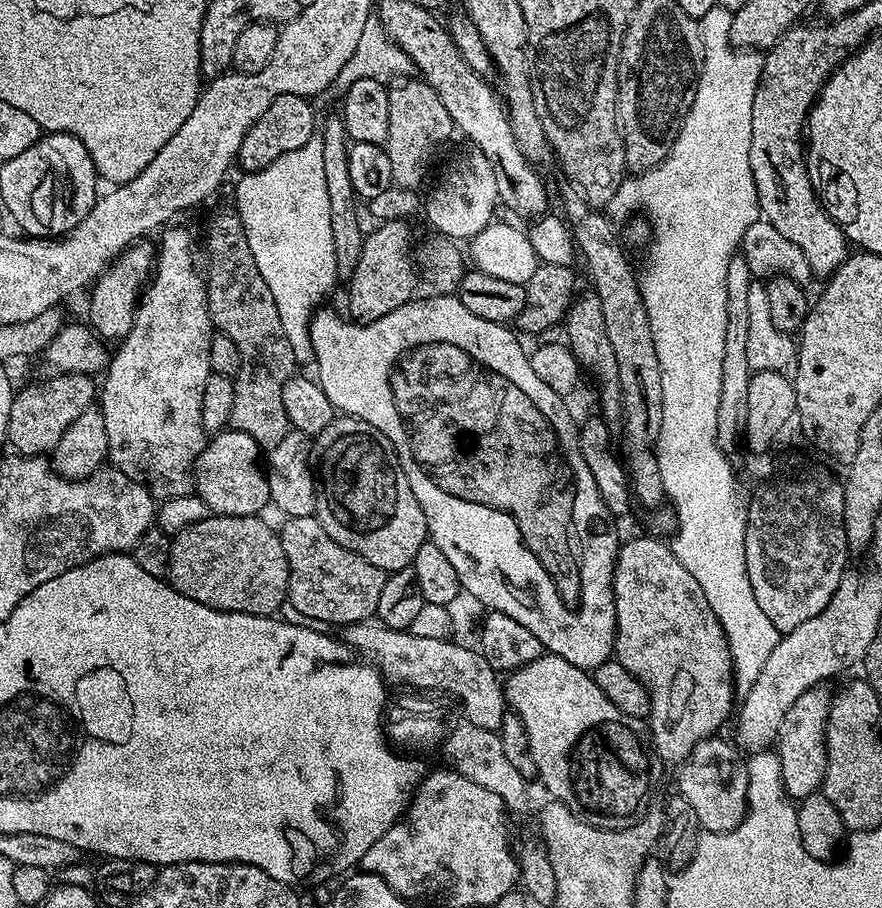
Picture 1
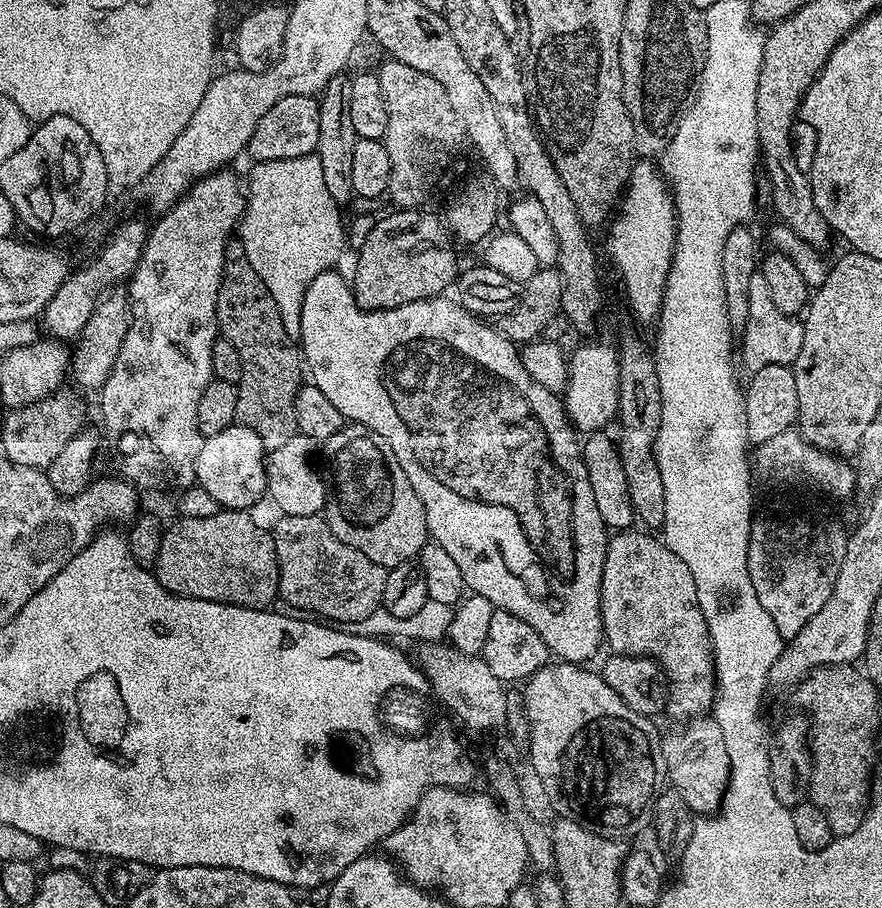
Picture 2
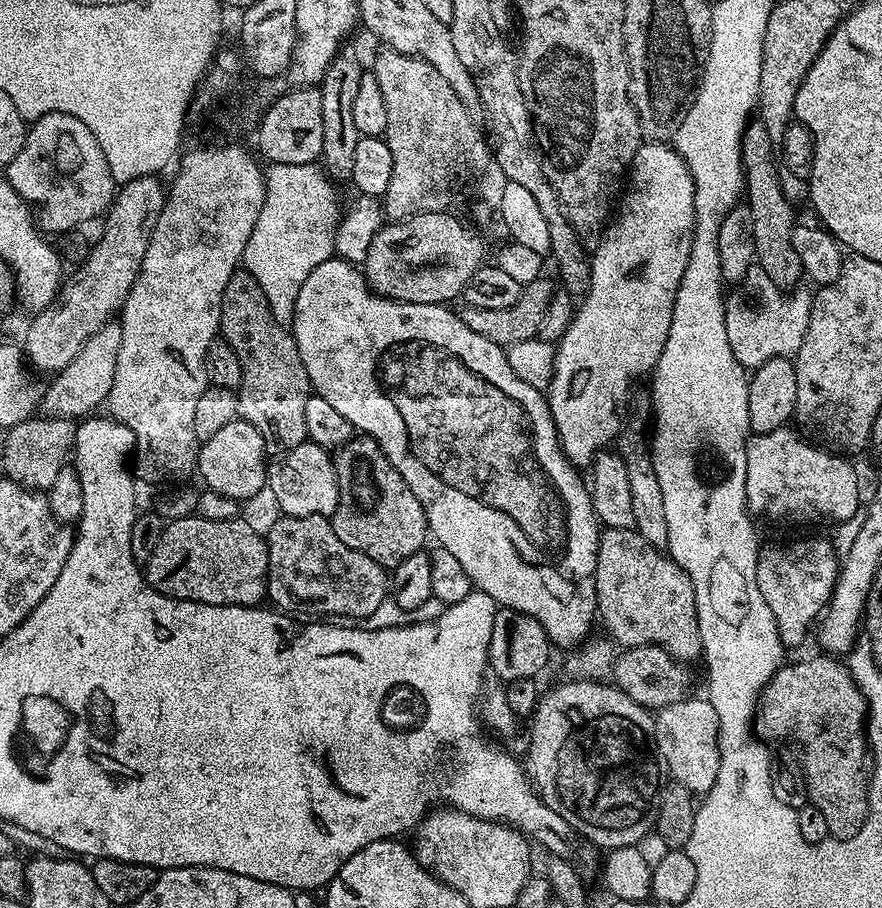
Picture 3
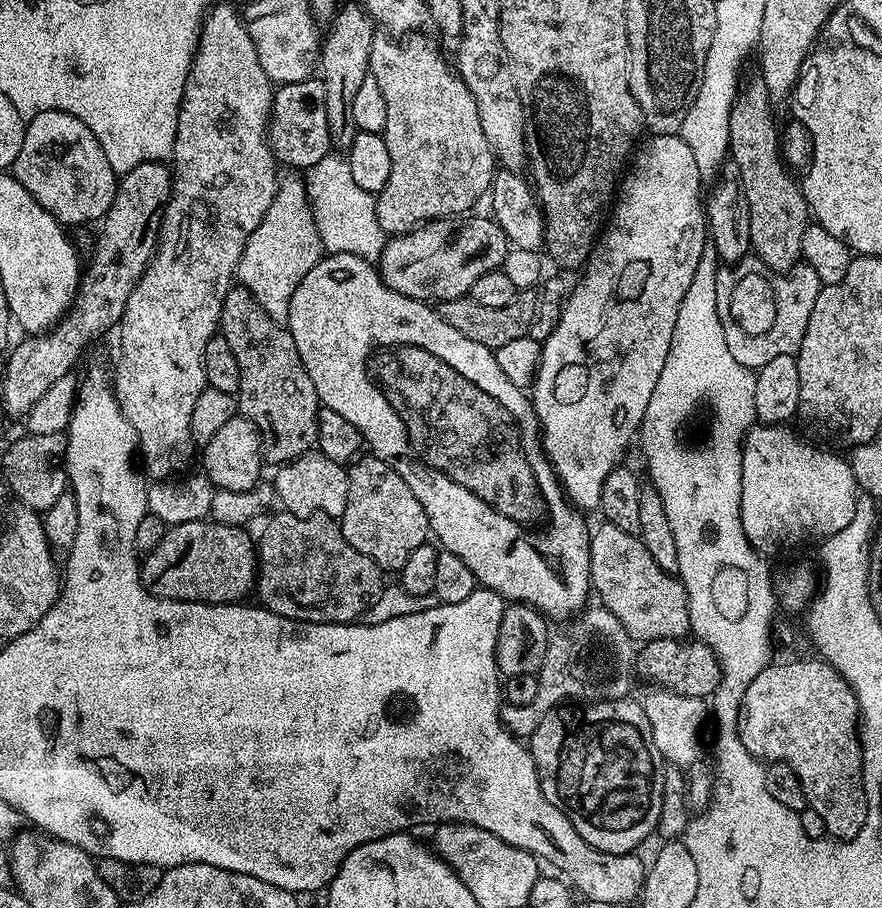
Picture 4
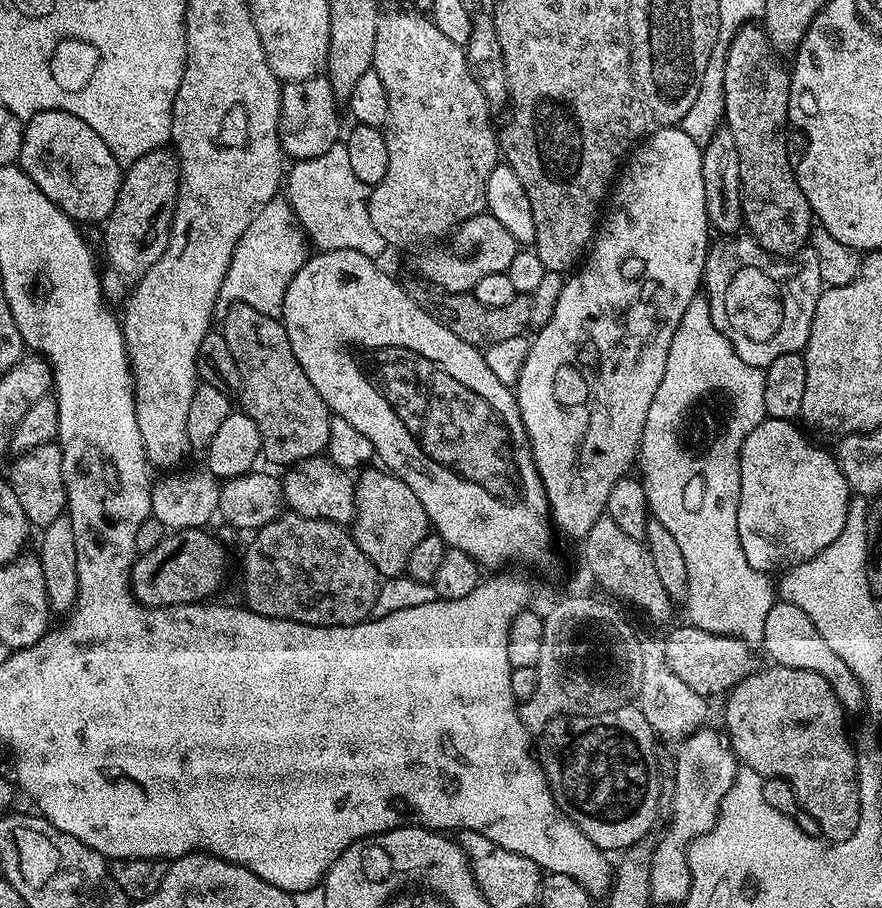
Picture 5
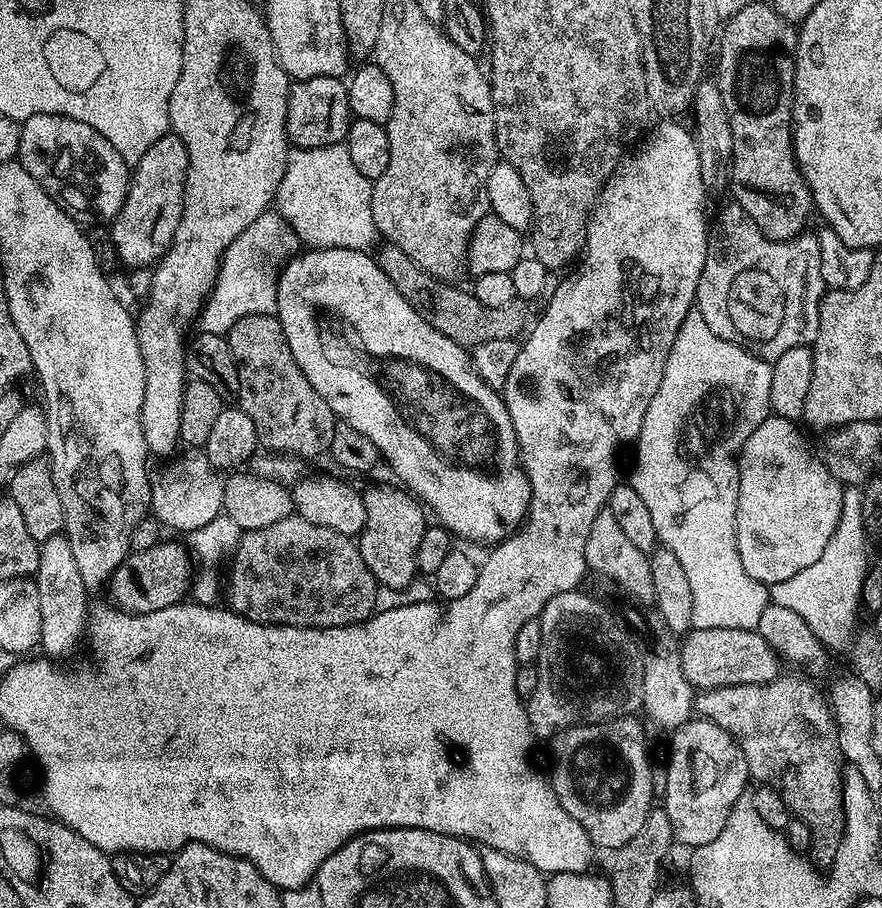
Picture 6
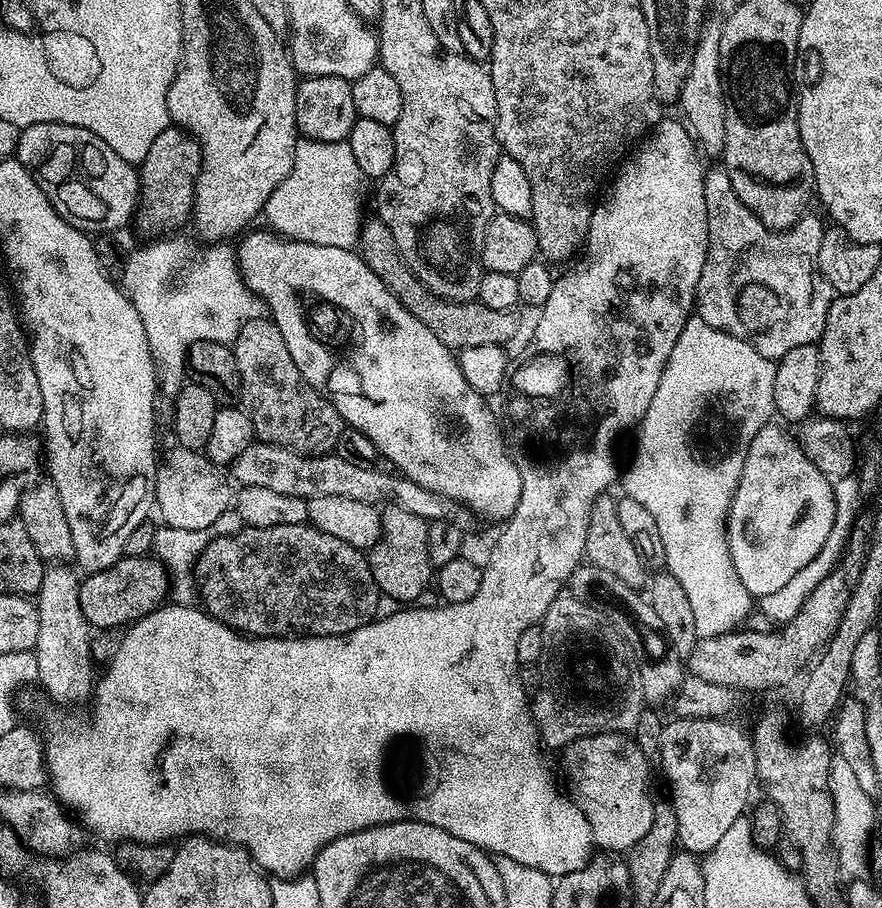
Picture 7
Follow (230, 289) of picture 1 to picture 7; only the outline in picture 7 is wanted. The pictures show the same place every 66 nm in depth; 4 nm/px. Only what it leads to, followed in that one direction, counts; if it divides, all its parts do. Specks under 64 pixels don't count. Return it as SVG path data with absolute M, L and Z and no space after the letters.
M267 315L254 318L238 330L238 338L230 346L238 362L240 399L256 431L256 440L306 452L309 456L331 453L339 445L340 433L346 425L338 410L294 366L282 330Z

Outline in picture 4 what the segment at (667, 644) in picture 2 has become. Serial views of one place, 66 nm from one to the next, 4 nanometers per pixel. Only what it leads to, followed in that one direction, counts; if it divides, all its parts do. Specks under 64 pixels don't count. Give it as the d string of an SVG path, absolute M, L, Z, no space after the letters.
M607 522L601 523L601 528L591 533L592 541L590 542L590 578L592 579L591 587L600 595L599 603L622 626L626 626L626 634L630 634L633 641L647 642L657 640L658 638L684 638L691 633L690 610L688 609L688 595L684 589L684 583L680 580L679 575L662 570L654 558L650 558L650 550L641 542L639 536L626 534L626 530L618 530L618 526Z

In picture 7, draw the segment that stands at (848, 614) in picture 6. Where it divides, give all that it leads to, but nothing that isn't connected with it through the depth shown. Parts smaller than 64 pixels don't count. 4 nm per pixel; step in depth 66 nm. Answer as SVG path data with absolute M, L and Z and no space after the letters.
M855 475L847 476L846 478L833 481L834 490L834 502L835 502L835 516L833 529L830 530L829 537L826 538L826 543L815 555L813 561L809 565L804 566L802 570L794 574L793 578L790 578L775 593L766 594L759 597L758 608L771 623L785 624L794 619L797 616L798 611L806 602L806 598L813 592L814 588L826 574L832 572L835 567L835 563L840 559L841 554L844 552L844 547L847 544L848 536L851 532L851 528L856 523L858 510L860 503L862 503L862 497L860 494L860 481Z

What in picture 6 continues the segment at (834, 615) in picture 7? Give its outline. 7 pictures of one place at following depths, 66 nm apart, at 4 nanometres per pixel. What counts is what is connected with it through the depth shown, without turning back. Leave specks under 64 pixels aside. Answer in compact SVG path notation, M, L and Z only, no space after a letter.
M697 628L683 637L679 645L682 670L688 683L696 690L738 686L739 684L765 684L781 675L782 660L768 644L766 638L751 628Z

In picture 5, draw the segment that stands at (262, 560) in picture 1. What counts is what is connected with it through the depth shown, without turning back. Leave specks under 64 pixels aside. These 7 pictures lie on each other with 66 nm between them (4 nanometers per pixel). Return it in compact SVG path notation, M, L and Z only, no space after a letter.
M182 528L172 530L165 535L154 550L142 552L132 562L132 594L139 604L151 608L165 608L171 604L199 604L207 601L220 588L224 580L224 571L228 568L228 556L224 548L204 528Z

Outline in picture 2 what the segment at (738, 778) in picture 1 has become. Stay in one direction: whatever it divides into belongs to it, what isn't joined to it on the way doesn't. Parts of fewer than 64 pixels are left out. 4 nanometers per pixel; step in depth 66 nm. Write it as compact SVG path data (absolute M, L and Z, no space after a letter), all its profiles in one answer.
M692 718L685 724L688 724L685 728L676 728L668 736L666 734L661 743L667 783L672 783L669 785L684 799L686 806L694 814L719 813L731 776L730 754L726 750L726 742L722 739L722 730L714 718Z

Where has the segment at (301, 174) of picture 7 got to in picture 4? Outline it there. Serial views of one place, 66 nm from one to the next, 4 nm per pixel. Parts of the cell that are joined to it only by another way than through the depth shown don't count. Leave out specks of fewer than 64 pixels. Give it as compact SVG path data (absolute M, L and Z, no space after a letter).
M329 154L307 169L304 181L321 247L330 254L352 254L363 261L377 263L388 238L378 224L375 195L362 189L351 177L347 159Z

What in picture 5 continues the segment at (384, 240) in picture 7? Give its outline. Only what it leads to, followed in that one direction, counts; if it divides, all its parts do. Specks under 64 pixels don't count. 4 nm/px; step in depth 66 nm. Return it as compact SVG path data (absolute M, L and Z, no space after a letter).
M432 286L415 289L416 301L420 303L446 330L454 330L462 342L470 342L478 349L486 349L494 342L502 342L505 338L518 338L529 331L531 302L527 295L516 295L514 302L507 306L482 306L478 298L469 292L444 292Z

